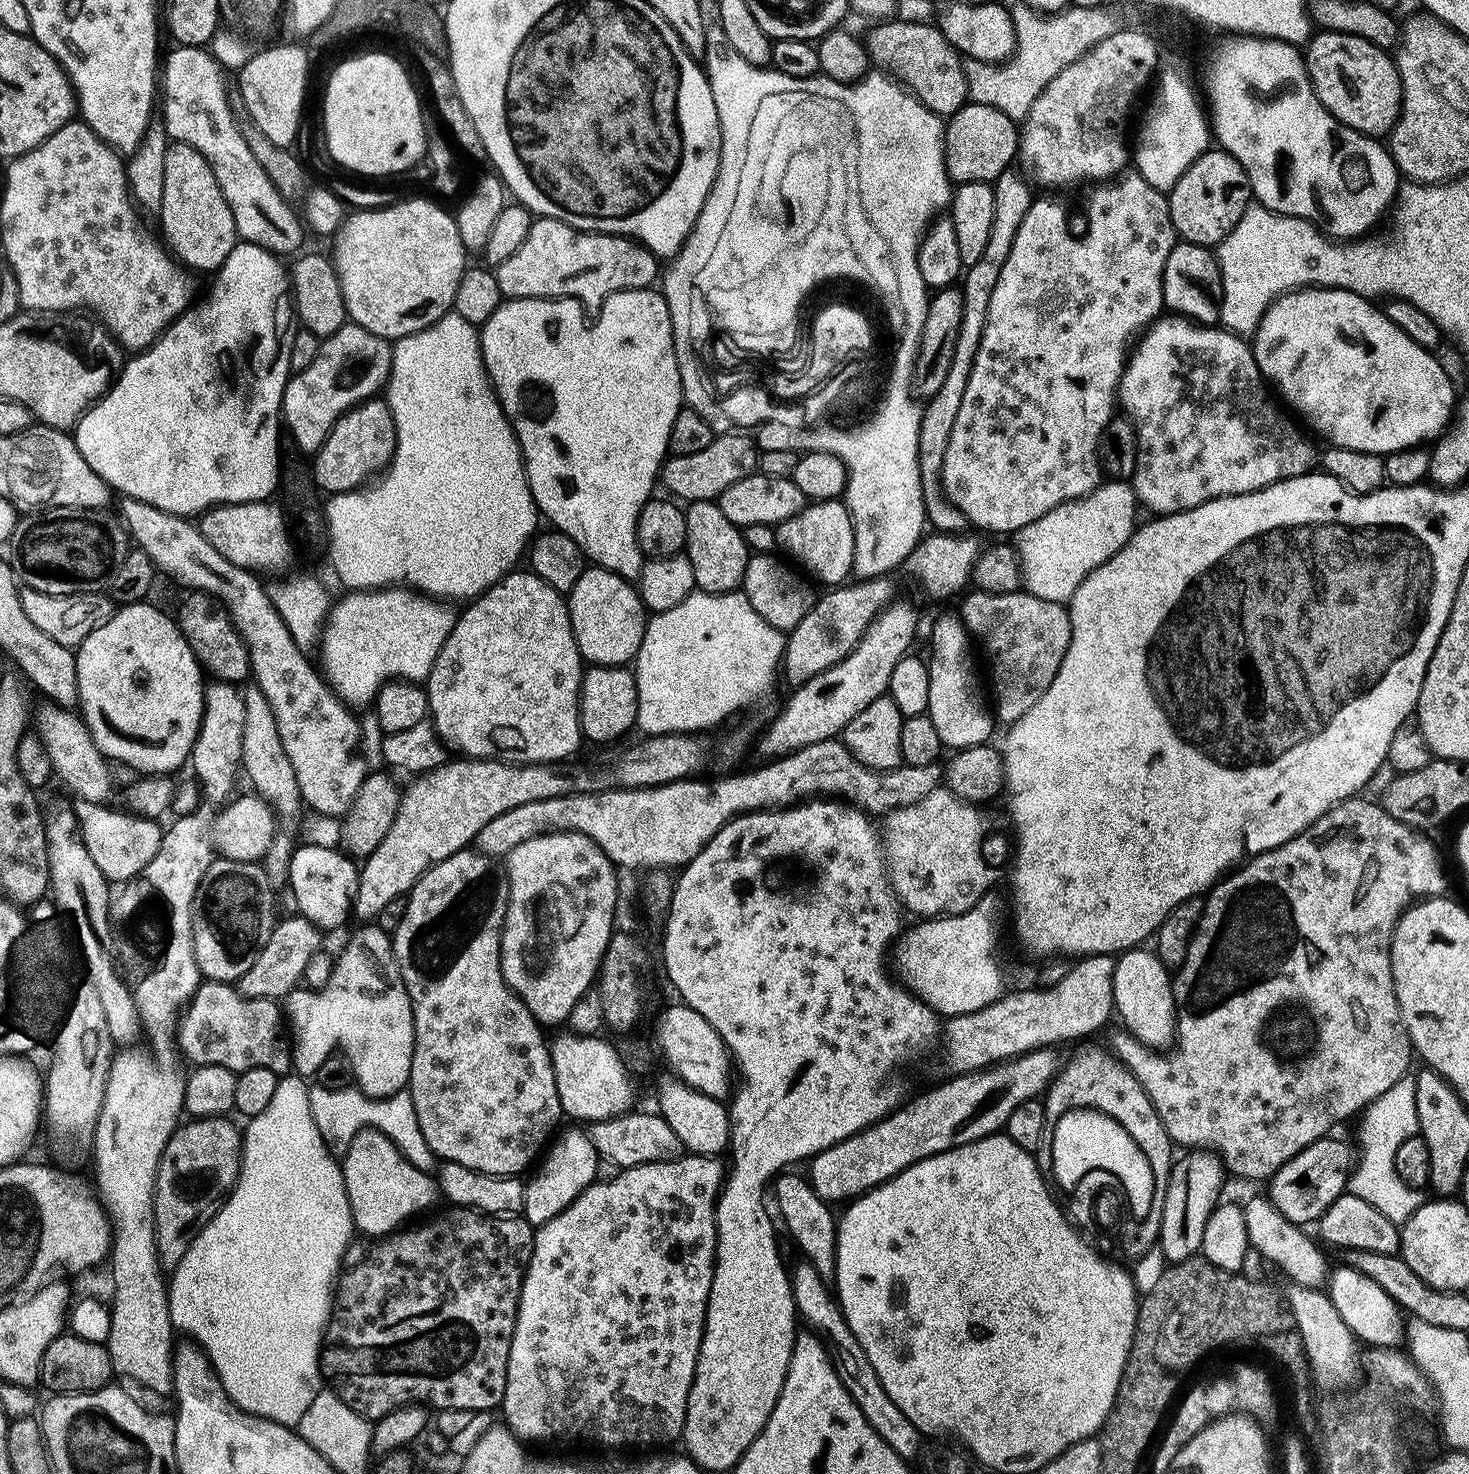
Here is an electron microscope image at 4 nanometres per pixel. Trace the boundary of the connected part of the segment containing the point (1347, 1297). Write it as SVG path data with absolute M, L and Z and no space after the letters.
M1333 1267L1326 1281L1326 1291L1338 1314L1342 1314L1342 1322L1350 1326L1357 1341L1374 1348L1394 1348L1401 1343L1399 1340L1404 1336L1405 1317L1394 1298L1386 1294L1383 1283L1377 1277L1375 1280L1356 1268Z

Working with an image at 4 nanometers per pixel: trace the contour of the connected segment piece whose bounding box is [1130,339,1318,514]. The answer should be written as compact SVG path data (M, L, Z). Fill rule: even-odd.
M1249 341L1240 344L1240 436L1136 436L1138 458L1131 478L1137 501L1144 504L1152 514L1185 512L1194 506L1202 506L1207 500L1220 496L1241 496L1268 488L1291 476L1302 476L1313 471L1318 460L1318 448L1304 437L1305 429L1295 424L1278 405L1272 401L1273 393L1260 372Z

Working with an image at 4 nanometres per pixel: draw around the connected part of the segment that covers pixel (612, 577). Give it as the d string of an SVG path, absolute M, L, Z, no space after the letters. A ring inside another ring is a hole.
M588 566L566 599L576 645L589 665L624 666L635 661L644 637L646 609L633 581L623 580L605 568Z

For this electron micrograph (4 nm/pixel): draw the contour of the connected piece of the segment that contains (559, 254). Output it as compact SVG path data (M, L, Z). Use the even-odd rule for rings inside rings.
M547 218L533 219L530 234L526 234L526 242L506 258L495 269L498 286L503 295L508 298L523 298L538 296L541 298L571 298L585 305L599 305L607 296L615 292L629 292L639 288L652 288L658 280L658 258L643 244L627 236L607 236L605 232L579 232L557 220Z

